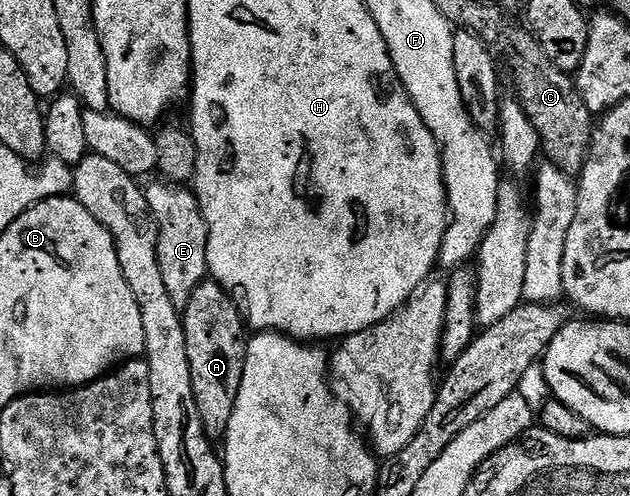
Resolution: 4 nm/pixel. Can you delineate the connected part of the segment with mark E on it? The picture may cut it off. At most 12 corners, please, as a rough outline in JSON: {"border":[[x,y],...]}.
{"border":[[188,185],[144,191],[159,268],[184,308],[206,281],[209,229]]}

